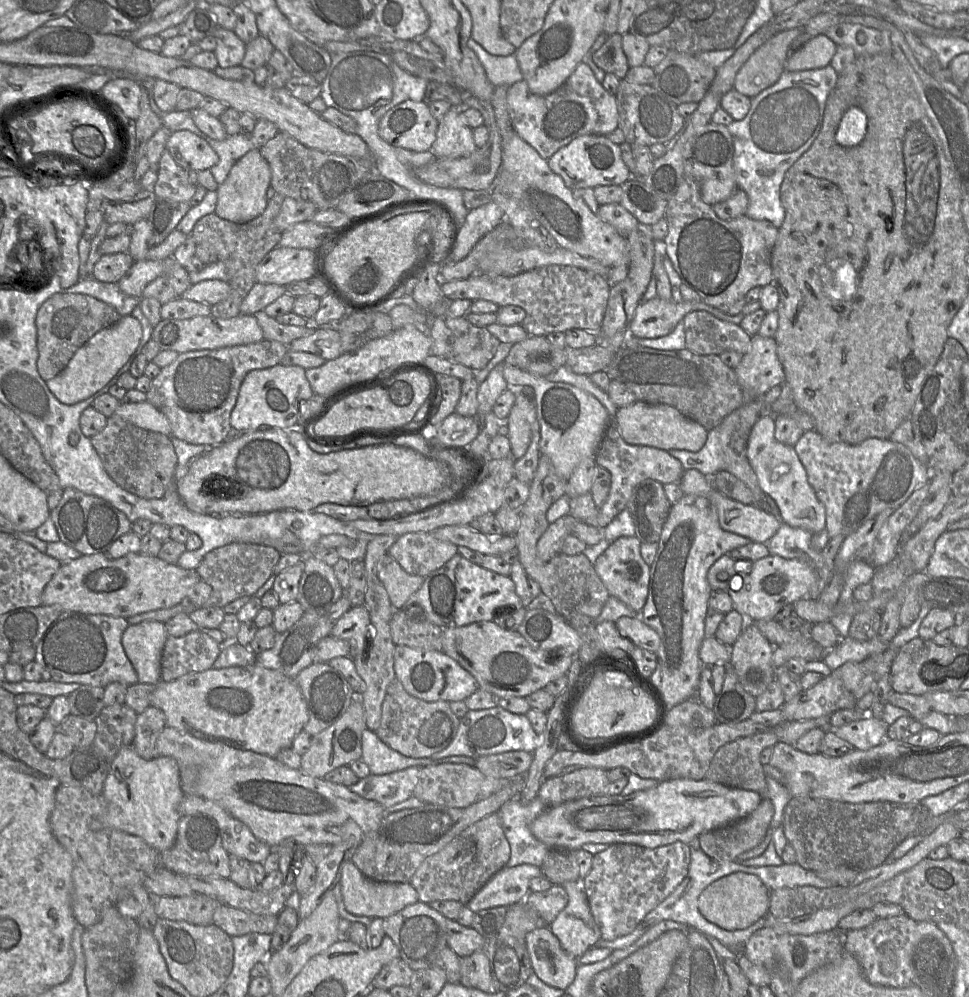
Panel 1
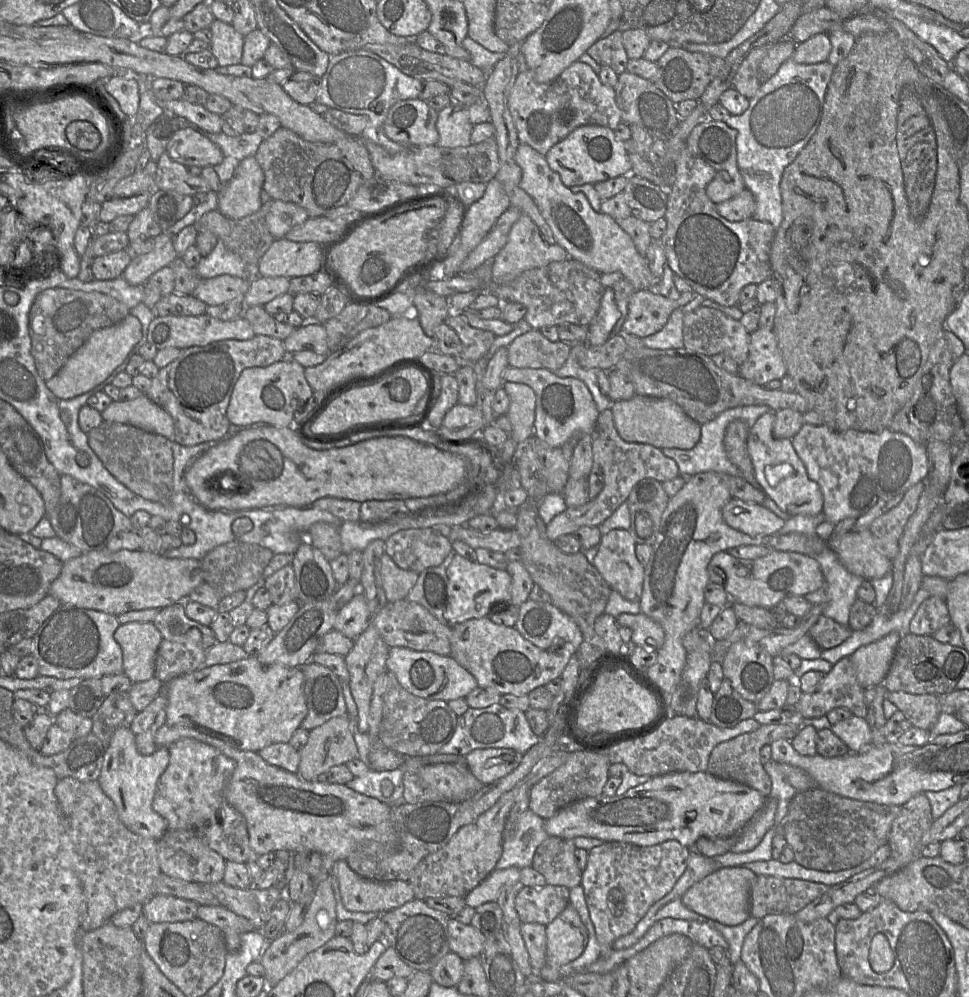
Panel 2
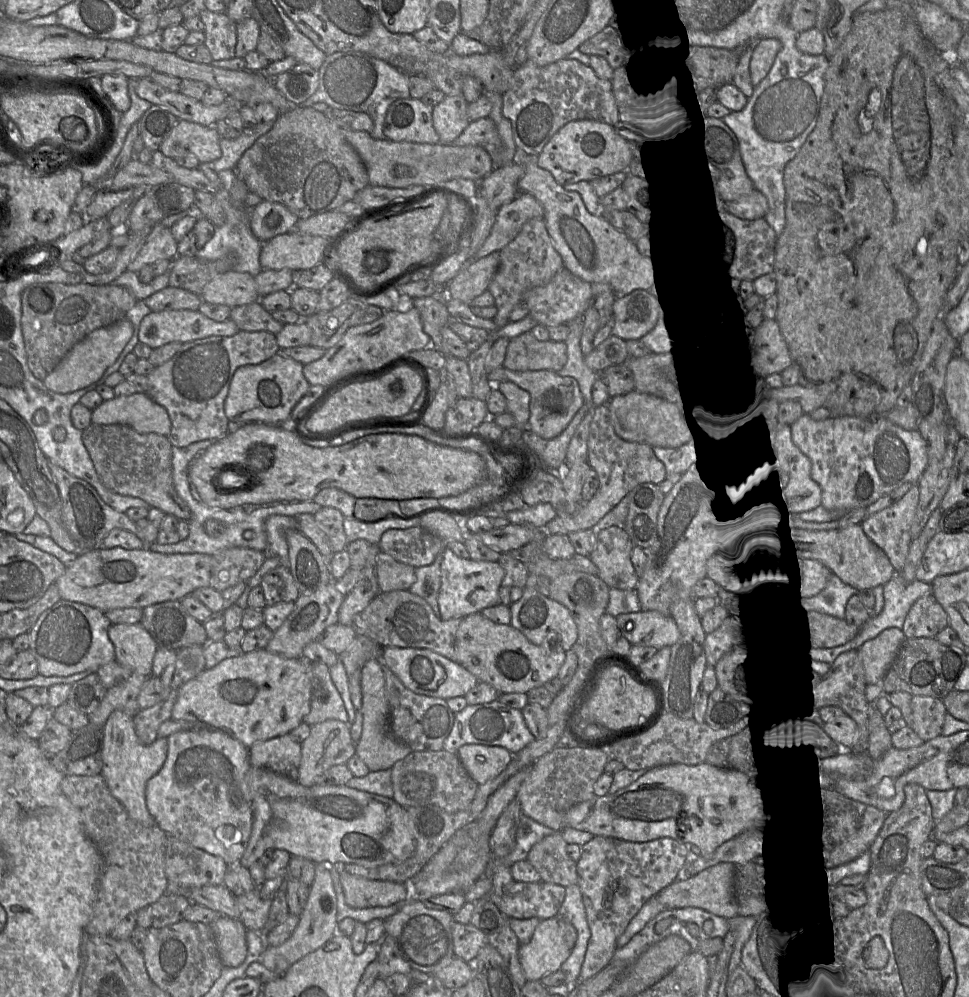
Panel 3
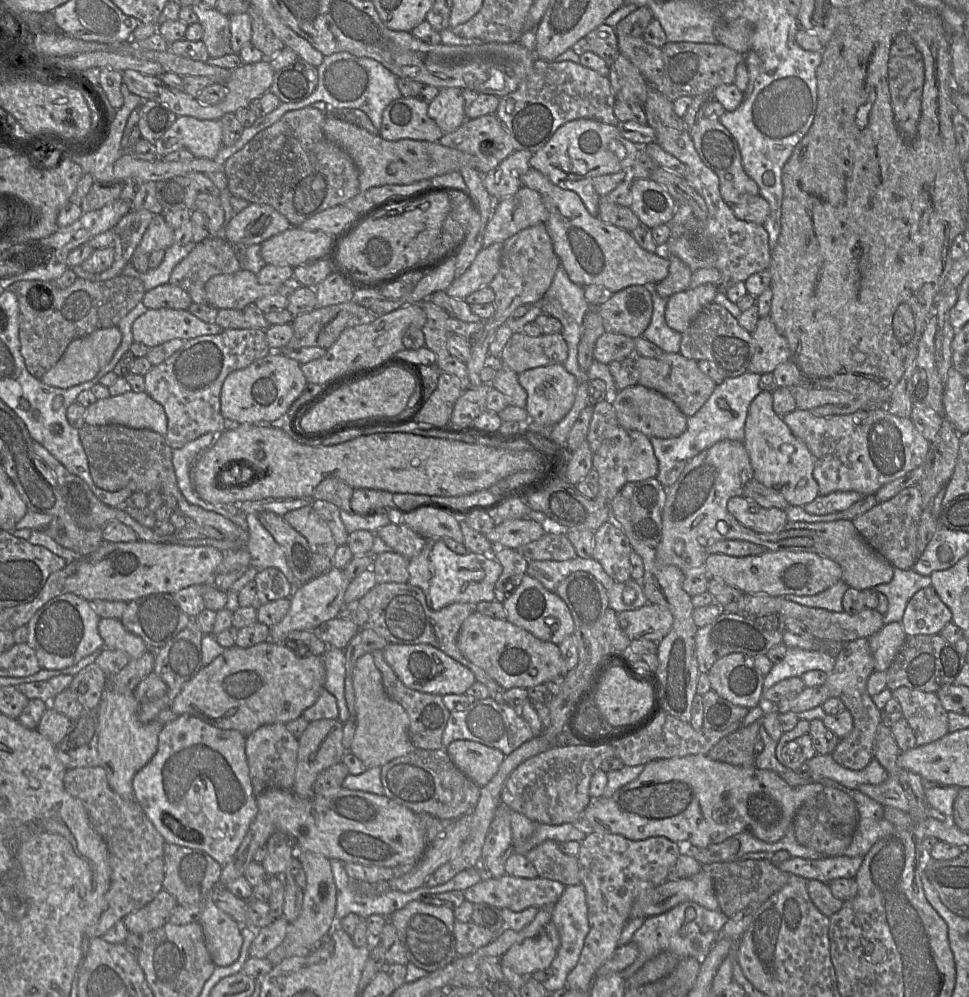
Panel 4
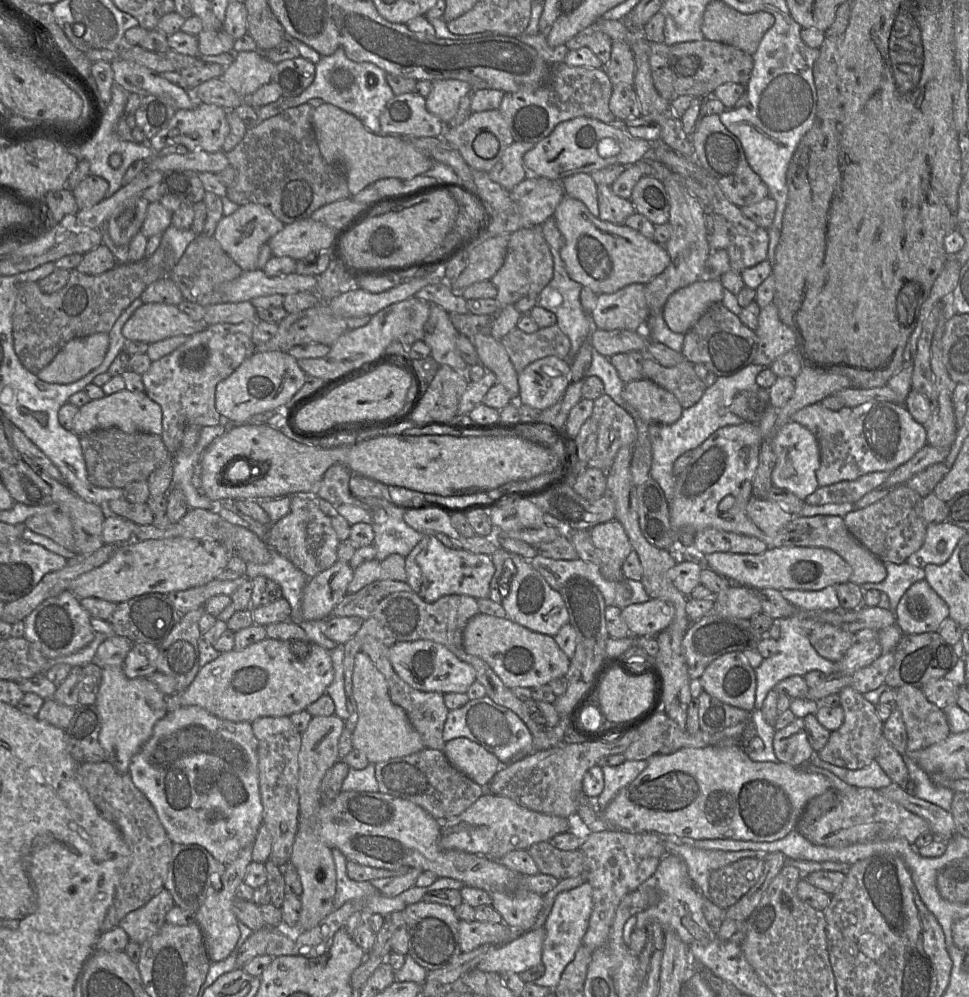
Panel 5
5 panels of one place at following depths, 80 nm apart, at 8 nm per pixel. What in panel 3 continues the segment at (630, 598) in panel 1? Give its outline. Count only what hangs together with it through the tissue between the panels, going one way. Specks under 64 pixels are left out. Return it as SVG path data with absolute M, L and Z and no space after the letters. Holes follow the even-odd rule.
M610 526L596 531L596 544L589 558L609 588L636 589L639 577L631 561L633 547L623 527Z

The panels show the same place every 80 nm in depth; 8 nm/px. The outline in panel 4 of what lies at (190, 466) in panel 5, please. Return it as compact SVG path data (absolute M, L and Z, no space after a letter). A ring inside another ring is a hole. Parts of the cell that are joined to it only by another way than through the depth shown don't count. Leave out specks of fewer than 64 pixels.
M206 433L187 443L182 448L172 449L172 464L175 471L178 487L184 498L192 505L206 511L215 512L229 519L243 530L248 531L246 513L239 511L231 514L223 506L204 501L195 489L194 465L201 454L219 438L220 433Z

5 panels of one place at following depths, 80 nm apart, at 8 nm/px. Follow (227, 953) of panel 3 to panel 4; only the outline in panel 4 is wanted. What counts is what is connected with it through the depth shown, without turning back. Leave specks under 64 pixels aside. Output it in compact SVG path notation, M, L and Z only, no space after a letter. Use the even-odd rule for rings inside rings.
M210 893L203 901L200 923L214 964L233 964L238 959L243 944L241 925L216 906Z

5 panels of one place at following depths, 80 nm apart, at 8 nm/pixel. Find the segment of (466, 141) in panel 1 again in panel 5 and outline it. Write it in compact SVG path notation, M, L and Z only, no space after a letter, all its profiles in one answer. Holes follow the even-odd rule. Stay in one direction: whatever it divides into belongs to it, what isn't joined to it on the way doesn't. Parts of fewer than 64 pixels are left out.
M435 80L432 89L425 98L426 108L445 124L457 113L461 98L473 89L470 84L461 80Z

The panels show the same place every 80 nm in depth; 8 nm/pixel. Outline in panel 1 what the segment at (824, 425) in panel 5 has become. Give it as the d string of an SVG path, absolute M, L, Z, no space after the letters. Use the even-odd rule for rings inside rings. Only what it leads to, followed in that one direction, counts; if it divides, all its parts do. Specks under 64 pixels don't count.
M816 430L805 431L794 449L803 464L809 484L826 511L829 537L847 536L885 510L896 510L920 486L930 480L930 470L905 445L891 439L869 438L859 444L829 442Z

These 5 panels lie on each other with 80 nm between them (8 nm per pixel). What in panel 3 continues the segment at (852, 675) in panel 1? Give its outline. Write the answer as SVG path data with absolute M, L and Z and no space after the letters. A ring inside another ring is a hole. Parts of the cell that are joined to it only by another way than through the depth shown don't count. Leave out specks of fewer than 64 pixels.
M891 627L858 648L867 684L881 683L905 638L901 629Z

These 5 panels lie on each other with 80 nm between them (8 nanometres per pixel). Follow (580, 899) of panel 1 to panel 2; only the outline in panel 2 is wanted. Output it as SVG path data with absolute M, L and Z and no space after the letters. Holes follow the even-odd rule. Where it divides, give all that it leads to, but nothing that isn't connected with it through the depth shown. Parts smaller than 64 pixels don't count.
M568 904L546 925L546 964L555 969L567 969L577 959L588 942L588 932L576 909Z

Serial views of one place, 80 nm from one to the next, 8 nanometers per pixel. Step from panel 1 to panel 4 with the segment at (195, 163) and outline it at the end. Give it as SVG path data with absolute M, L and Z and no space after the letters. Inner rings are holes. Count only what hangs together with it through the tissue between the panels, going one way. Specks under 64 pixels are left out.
M178 116L164 135L153 144L158 157L179 149L189 150L196 158L214 159L222 147L219 120L200 120Z

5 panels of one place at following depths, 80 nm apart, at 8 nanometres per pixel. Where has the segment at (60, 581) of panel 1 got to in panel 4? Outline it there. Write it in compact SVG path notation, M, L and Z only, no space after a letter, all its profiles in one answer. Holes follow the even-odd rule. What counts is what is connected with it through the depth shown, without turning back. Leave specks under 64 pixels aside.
M137 540L102 542L98 549L82 557L77 571L64 584L65 592L84 600L129 603L157 593L175 594L194 585L212 584L224 553L210 546L185 546Z

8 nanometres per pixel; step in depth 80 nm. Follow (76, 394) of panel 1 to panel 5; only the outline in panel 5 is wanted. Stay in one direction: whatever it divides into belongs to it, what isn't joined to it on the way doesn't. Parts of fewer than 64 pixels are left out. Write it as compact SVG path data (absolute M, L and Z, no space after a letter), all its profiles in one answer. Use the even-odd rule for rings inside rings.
M106 332L71 339L37 376L47 383L76 382L102 364L109 344L109 333Z

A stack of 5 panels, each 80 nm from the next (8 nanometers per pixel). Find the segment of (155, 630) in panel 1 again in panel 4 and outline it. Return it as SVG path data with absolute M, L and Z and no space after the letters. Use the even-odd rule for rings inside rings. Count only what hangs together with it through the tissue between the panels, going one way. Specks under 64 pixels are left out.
M102 618L98 630L104 641L104 648L123 651L130 659L139 659L150 650L144 640L129 632L120 620Z

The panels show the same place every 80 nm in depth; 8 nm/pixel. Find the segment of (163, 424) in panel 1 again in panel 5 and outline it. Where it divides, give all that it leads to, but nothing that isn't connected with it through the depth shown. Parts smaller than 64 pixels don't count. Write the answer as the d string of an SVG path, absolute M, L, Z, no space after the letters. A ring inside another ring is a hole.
M122 390L101 399L90 400L87 404L79 407L73 419L72 431L77 435L88 432L115 427L126 433L145 432L156 435L162 433L162 410L161 407L150 399L145 392L132 392Z

